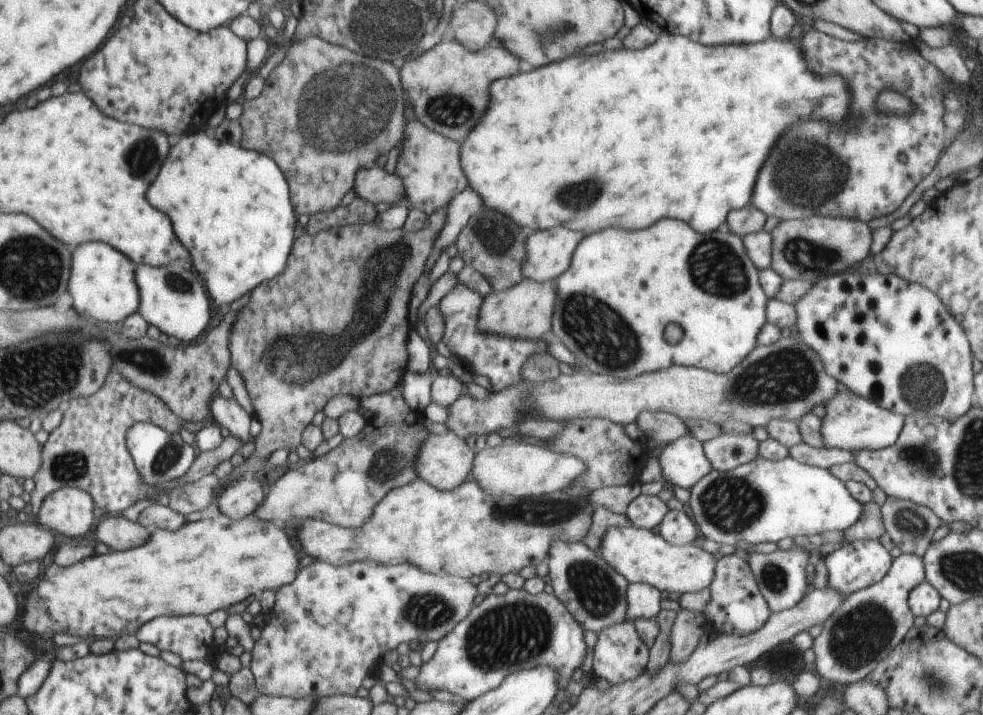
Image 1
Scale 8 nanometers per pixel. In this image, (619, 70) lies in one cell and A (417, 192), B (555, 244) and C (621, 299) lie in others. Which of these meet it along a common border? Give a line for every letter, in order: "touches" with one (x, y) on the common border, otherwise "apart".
A: touches (461, 166)
B: touches (545, 229)
C: touches (667, 217)

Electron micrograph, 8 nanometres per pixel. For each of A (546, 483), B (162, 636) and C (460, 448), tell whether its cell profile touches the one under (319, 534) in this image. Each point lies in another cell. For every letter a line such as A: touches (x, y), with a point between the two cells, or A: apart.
A: touches (491, 495)
B: apart
C: touches (441, 490)

